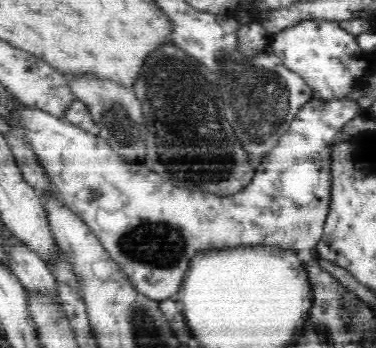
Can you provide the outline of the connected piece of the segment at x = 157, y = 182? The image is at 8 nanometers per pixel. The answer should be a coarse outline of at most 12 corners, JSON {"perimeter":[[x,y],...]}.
{"perimeter":[[350,97],[311,99],[250,183],[179,188],[25,108],[64,206],[137,291],[197,253],[314,251]]}

